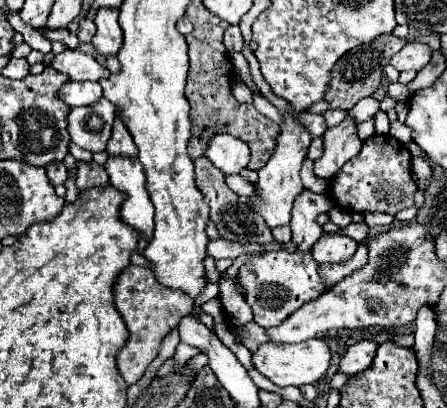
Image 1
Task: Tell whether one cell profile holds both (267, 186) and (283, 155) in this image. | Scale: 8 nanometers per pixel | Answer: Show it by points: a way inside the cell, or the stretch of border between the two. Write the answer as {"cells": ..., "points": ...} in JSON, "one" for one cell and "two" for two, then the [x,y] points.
{"cells":"one","points":[[268,186]]}

